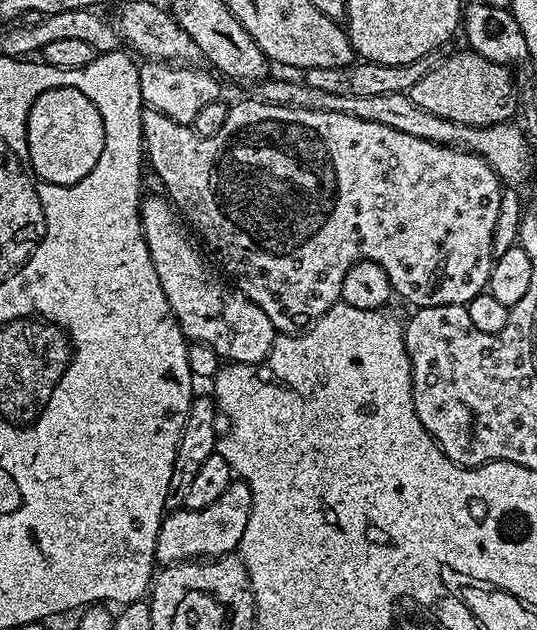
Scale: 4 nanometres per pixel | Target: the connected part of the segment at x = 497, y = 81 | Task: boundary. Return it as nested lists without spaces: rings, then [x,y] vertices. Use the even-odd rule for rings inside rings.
[[[462,48],[458,54],[449,54],[440,59],[436,68],[427,72],[415,88],[411,88],[408,96],[412,102],[419,104],[423,112],[431,112],[431,116],[443,116],[443,120],[451,120],[457,124],[468,126],[490,126],[500,122],[510,121],[517,110],[517,82],[513,79],[514,71],[503,64],[497,64],[495,60],[487,60],[479,56],[473,50]]]

